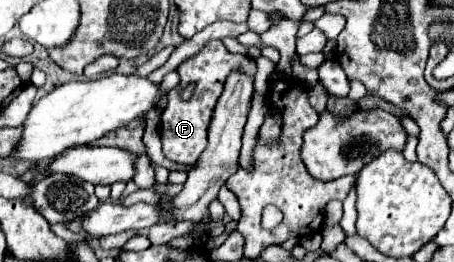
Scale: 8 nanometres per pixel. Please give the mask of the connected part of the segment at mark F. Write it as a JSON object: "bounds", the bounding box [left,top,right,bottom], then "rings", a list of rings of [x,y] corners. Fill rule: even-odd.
{"bounds":[161,40,255,164],"rings":[[[213,40],[209,42],[199,54],[195,54],[193,58],[185,60],[177,72],[181,78],[181,86],[183,82],[195,82],[195,98],[191,98],[191,102],[183,102],[179,98],[179,94],[171,92],[171,98],[163,110],[161,116],[161,140],[163,140],[163,154],[165,158],[173,160],[173,162],[181,162],[181,164],[193,164],[195,162],[195,152],[203,152],[205,150],[205,130],[211,124],[211,116],[215,110],[215,104],[223,92],[223,84],[225,78],[231,70],[235,68],[243,68],[247,70],[247,74],[255,74],[255,62],[253,58],[243,58],[237,54],[229,54],[223,46],[221,40]]]}

